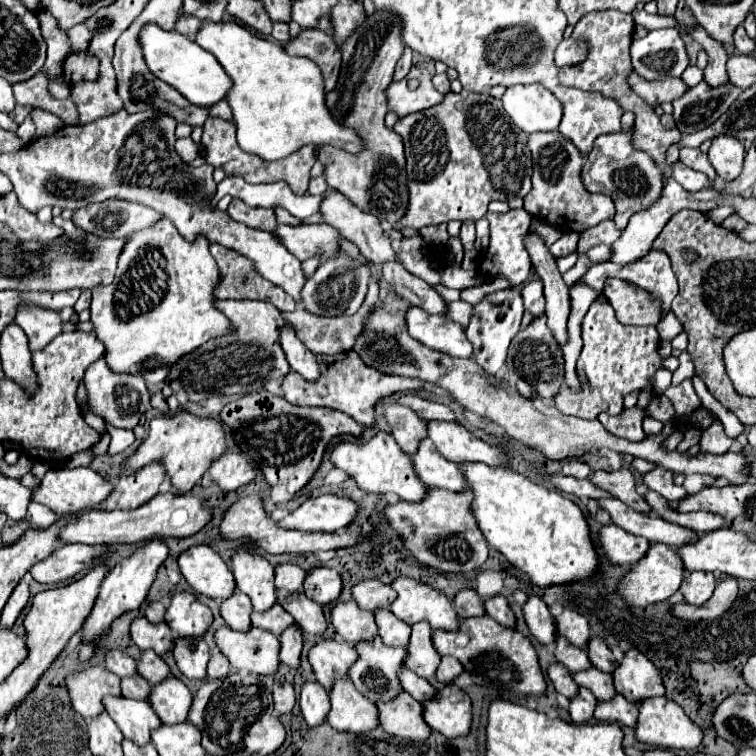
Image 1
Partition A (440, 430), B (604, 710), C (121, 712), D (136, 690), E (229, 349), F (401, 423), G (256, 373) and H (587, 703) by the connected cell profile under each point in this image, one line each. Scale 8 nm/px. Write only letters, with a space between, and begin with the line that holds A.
A
B
C
D
E G
F
H

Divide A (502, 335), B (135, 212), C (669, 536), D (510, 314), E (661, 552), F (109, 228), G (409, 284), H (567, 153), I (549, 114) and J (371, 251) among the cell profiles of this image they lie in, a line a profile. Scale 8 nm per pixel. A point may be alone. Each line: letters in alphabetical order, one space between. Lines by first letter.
A D
B F
C
E
G
H
I
J

